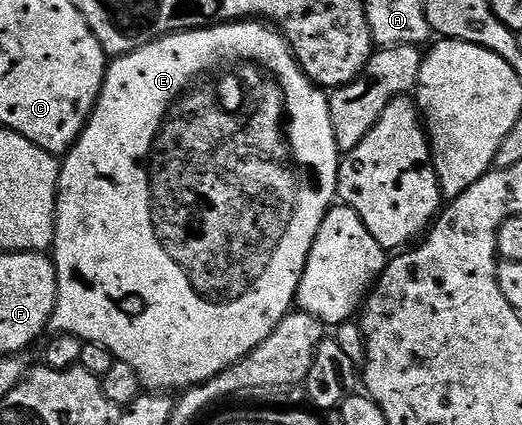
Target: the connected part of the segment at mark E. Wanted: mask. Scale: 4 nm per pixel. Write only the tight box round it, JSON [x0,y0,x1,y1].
[50,21,341,393]

